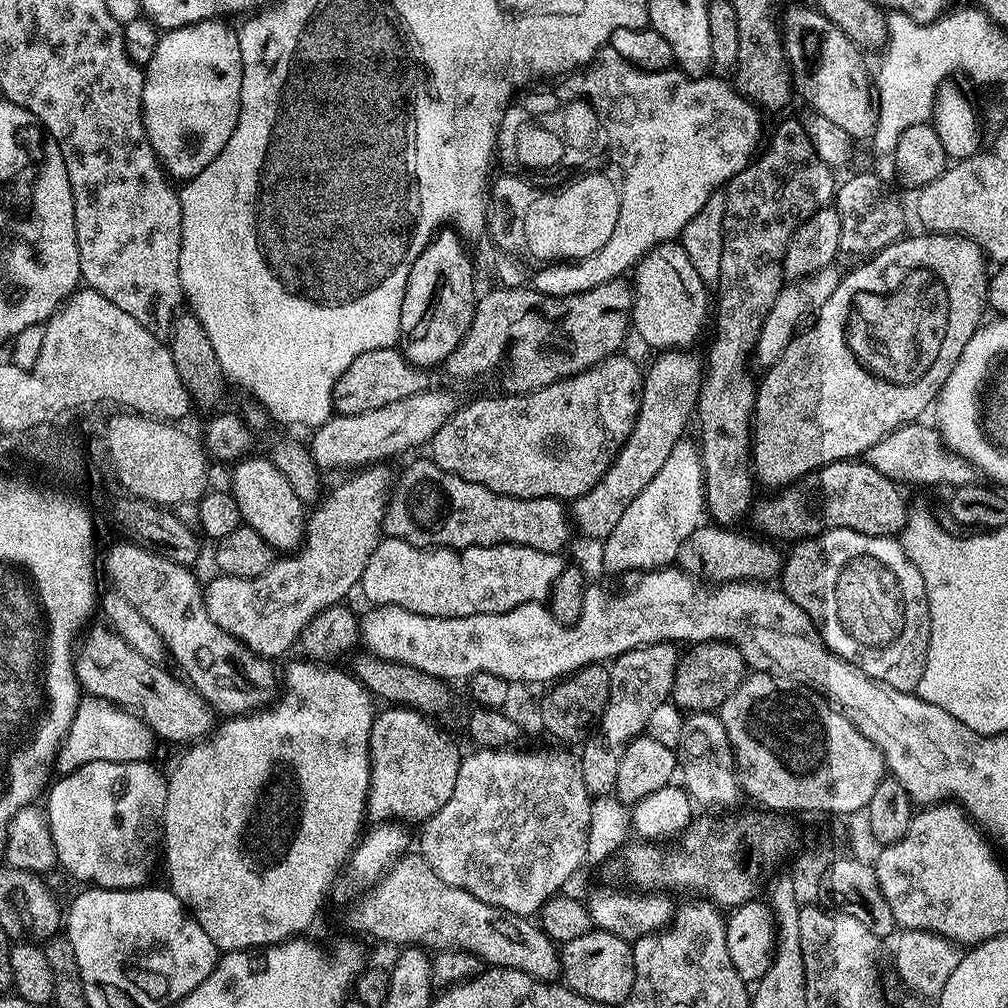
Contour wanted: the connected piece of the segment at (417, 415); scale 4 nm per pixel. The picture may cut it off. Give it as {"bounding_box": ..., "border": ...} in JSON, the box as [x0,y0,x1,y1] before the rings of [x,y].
{"bounding_box":[311,386,458,470],"border":[[[429,386],[423,392],[398,398],[398,402],[390,402],[390,406],[378,406],[378,410],[366,410],[362,414],[349,416],[333,414],[326,423],[311,433],[313,460],[321,470],[388,462],[391,456],[396,456],[407,448],[427,445],[434,433],[456,413],[457,407],[458,401],[454,393]]]}

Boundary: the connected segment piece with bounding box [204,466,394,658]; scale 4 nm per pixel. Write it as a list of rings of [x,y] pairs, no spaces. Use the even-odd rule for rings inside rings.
[[[368,466],[357,471],[357,476],[330,491],[307,517],[304,542],[298,554],[288,554],[273,559],[272,564],[262,574],[254,578],[238,578],[223,574],[213,575],[213,580],[204,588],[204,601],[210,618],[224,630],[237,636],[252,652],[265,658],[277,658],[288,647],[300,639],[301,630],[322,610],[335,608],[343,596],[348,596],[359,585],[366,562],[376,545],[382,539],[384,505],[390,490],[394,472],[388,466]]]

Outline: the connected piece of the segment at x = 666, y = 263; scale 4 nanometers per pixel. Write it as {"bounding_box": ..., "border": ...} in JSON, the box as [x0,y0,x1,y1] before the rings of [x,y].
{"bounding_box":[630,240,710,350],"border":[[[665,240],[649,248],[634,265],[636,284],[634,280],[634,295],[630,324],[650,347],[655,350],[684,350],[696,340],[696,335],[704,328],[704,319],[710,316],[710,292],[698,278],[694,266],[690,266],[690,258],[686,258],[686,250],[676,240]]]}

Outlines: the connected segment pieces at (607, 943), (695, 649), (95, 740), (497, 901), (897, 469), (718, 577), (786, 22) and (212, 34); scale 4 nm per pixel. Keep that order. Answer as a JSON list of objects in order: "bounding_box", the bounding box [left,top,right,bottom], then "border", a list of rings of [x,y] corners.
[{"bounding_box":[558,930,634,1006],"border":[[[593,930],[582,934],[582,938],[570,938],[570,942],[559,949],[558,955],[562,980],[567,987],[602,1006],[623,1005],[627,1001],[634,986],[634,958],[629,941],[609,932]]]},{"bounding_box":[671,642,746,713],"border":[[[696,642],[688,653],[676,662],[676,673],[672,682],[671,703],[685,713],[712,712],[734,694],[744,680],[746,665],[742,654],[733,644],[727,642]]]},{"bounding_box":[55,697,155,775],"border":[[[83,697],[76,708],[67,738],[56,758],[55,767],[61,775],[96,761],[147,761],[153,756],[155,732],[133,711],[119,708],[103,697]]]},{"bounding_box":[418,746,593,918],"border":[[[508,746],[482,748],[461,759],[454,794],[419,829],[418,852],[442,882],[450,882],[450,886],[458,886],[490,906],[532,918],[585,863],[593,797],[584,791],[580,766],[573,753],[571,756],[568,752],[512,750]]]},{"bounding_box":[863,422,974,486],"border":[[[913,422],[903,424],[901,428],[895,428],[886,438],[874,442],[863,454],[863,463],[874,466],[878,474],[886,474],[886,478],[893,480],[895,484],[907,486],[907,484],[948,484],[947,486],[959,486],[971,484],[974,480],[974,469],[968,461],[949,452],[939,431],[931,423]]]},{"bounding_box":[678,526,782,585],"border":[[[701,526],[695,528],[680,544],[678,564],[683,571],[693,578],[716,580],[717,585],[729,582],[768,582],[771,576],[779,577],[782,572],[782,556],[763,539],[755,540],[752,536],[743,536],[732,532],[728,526]]]},{"bounding_box":[782,7,876,141],"border":[[[815,7],[794,8],[782,16],[784,55],[792,73],[792,82],[798,96],[812,103],[811,107],[823,117],[834,122],[853,141],[867,141],[876,129],[874,84],[870,72],[860,61],[861,53],[856,45],[816,11]]]},{"bounding_box":[140,18,242,182],"border":[[[217,18],[203,20],[197,24],[182,26],[181,28],[167,29],[160,37],[158,46],[154,50],[154,56],[150,58],[148,64],[143,65],[144,89],[140,102],[140,115],[144,120],[144,129],[148,135],[150,146],[156,152],[156,157],[160,159],[161,168],[173,181],[187,182],[194,179],[198,174],[202,174],[202,170],[206,166],[210,166],[210,162],[214,162],[214,158],[218,158],[218,154],[222,154],[226,142],[230,142],[230,134],[234,134],[234,126],[238,120],[238,110],[240,109],[240,91],[242,90],[242,50],[240,49],[240,37],[237,29],[235,27],[231,28],[228,24],[231,23]]]}]

